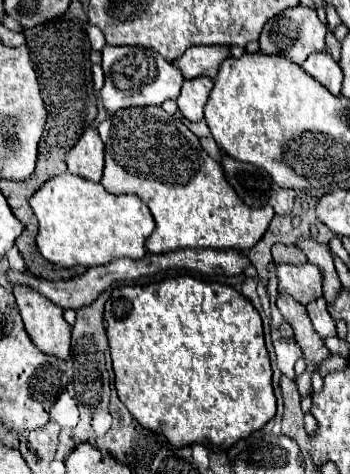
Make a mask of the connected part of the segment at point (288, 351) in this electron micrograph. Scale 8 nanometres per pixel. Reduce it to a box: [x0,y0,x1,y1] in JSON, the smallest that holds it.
[274,338,302,378]

